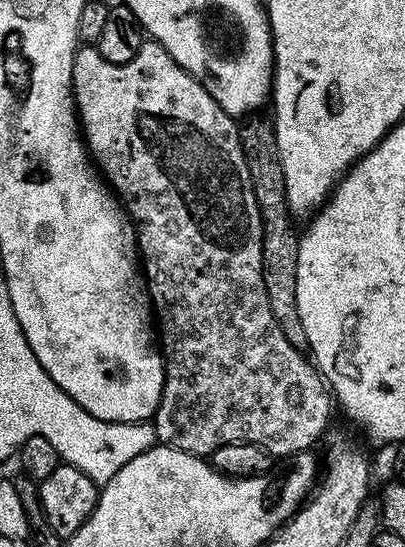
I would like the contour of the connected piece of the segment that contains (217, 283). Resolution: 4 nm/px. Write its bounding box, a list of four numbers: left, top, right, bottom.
[72,39,332,459]

